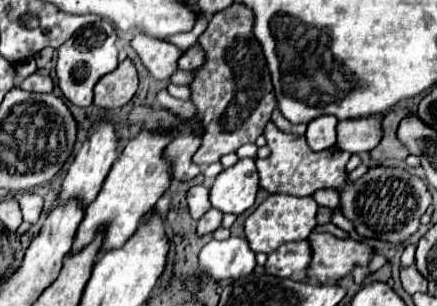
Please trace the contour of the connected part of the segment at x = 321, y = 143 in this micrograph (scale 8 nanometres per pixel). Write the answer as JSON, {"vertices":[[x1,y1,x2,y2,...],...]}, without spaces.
{"vertices":[[318,116,318,120,312,120,306,130,306,142,312,150,326,150,336,146,334,132,336,132,338,120,334,116]]}

